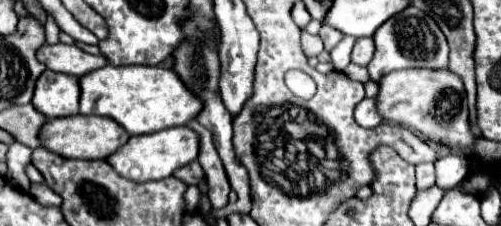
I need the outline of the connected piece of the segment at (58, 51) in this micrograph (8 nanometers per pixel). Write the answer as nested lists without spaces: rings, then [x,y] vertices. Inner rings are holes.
[[[43,44],[37,52],[39,62],[43,62],[49,70],[55,72],[63,72],[63,74],[71,74],[71,76],[85,76],[87,72],[99,70],[107,64],[107,60],[103,56],[91,56],[83,50],[79,50],[73,44]]]

